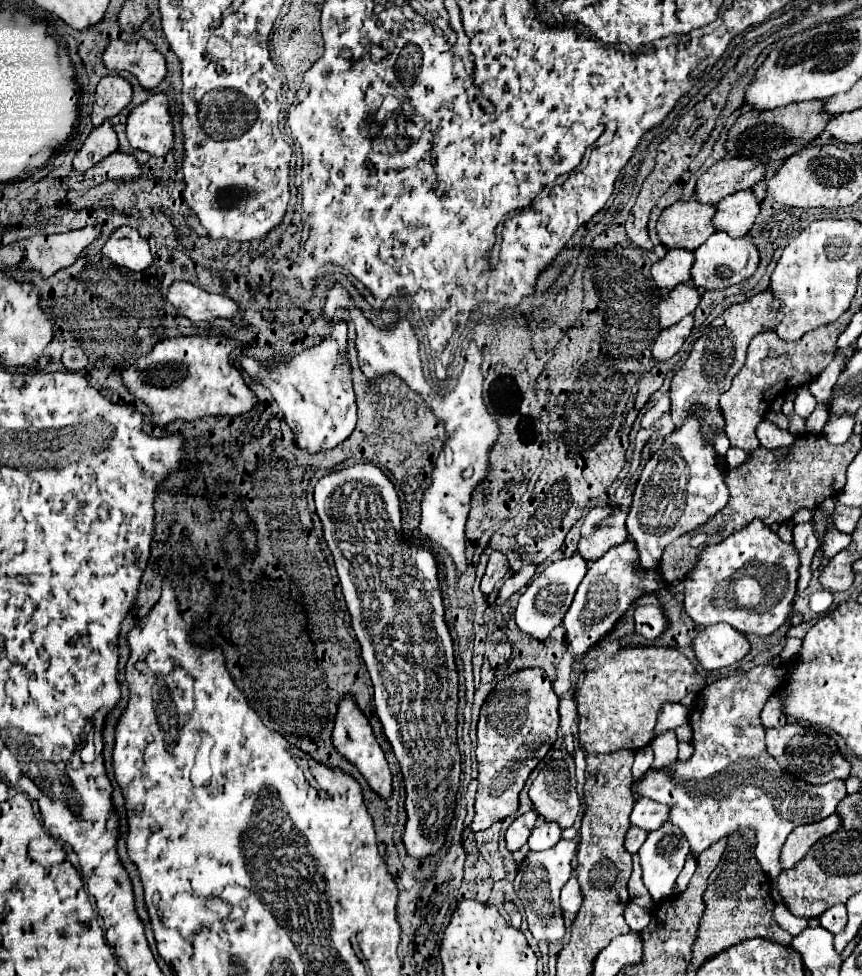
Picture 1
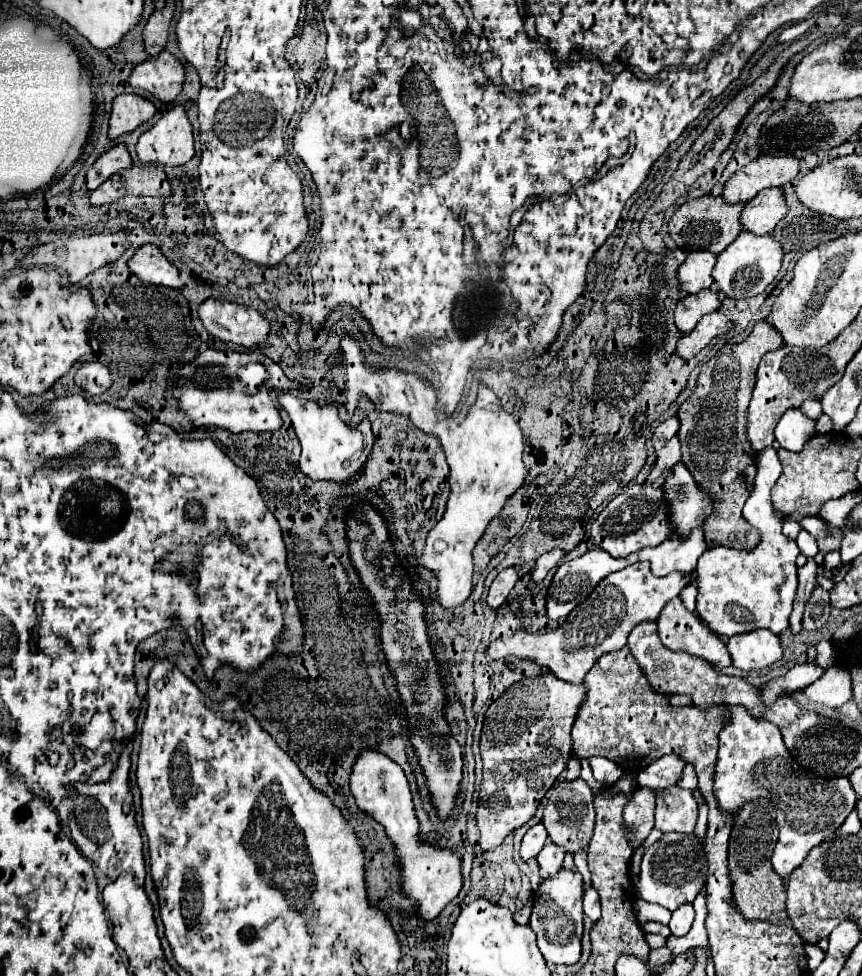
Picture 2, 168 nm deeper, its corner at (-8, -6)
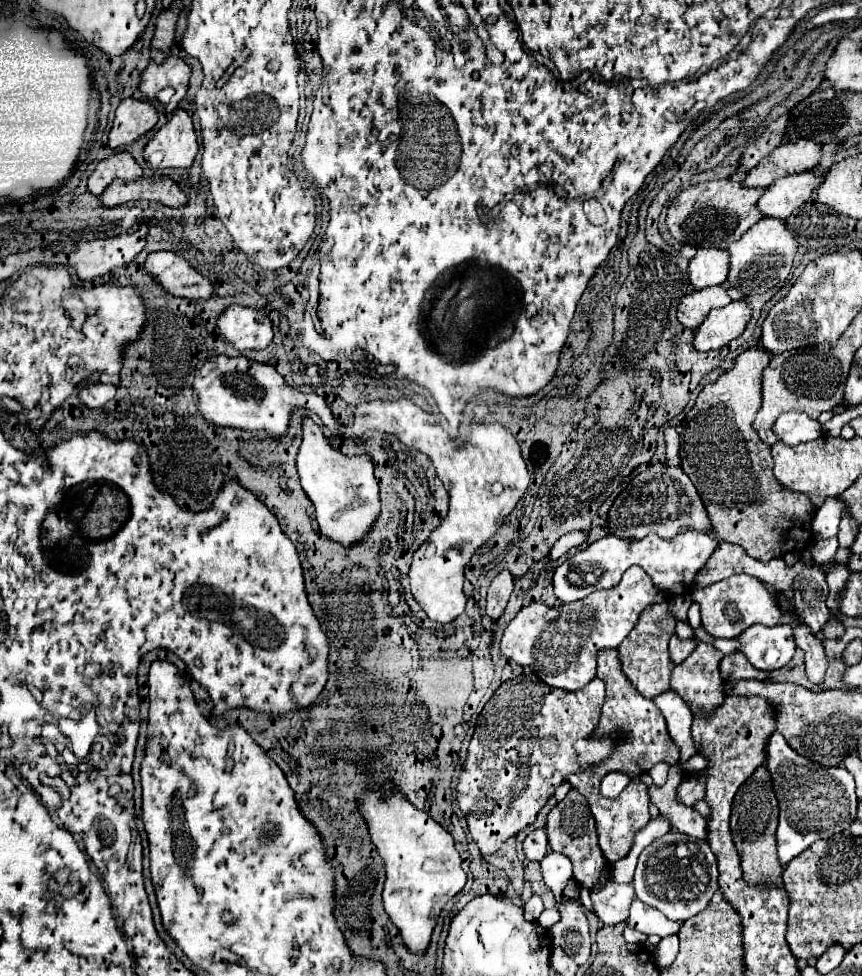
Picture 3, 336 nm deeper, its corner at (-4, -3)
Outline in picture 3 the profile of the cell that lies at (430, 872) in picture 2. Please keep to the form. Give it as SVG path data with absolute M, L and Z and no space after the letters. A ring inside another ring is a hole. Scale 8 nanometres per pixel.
M392 779L362 789L358 793L358 811L384 861L384 909L392 923L398 925L406 947L412 953L424 953L442 907L460 893L466 883L466 873L462 871L462 859L454 847L454 839L428 813L416 809Z

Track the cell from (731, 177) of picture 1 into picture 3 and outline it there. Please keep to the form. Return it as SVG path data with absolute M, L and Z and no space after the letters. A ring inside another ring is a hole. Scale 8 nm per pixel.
M808 139L796 143L784 143L770 151L754 169L746 173L742 181L744 187L766 189L776 179L786 175L796 175L814 169L820 163L820 145Z

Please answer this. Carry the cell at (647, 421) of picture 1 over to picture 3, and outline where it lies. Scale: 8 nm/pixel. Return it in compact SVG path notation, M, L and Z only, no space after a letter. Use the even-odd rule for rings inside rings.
M666 427L664 441L666 441L666 457L670 457L670 459L676 457L678 455L678 447L680 447L680 437L678 437L674 427Z

